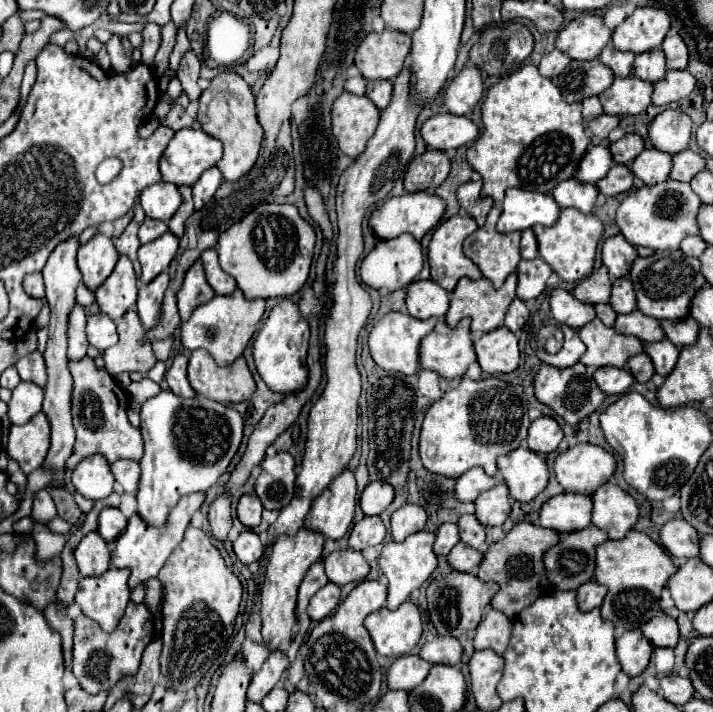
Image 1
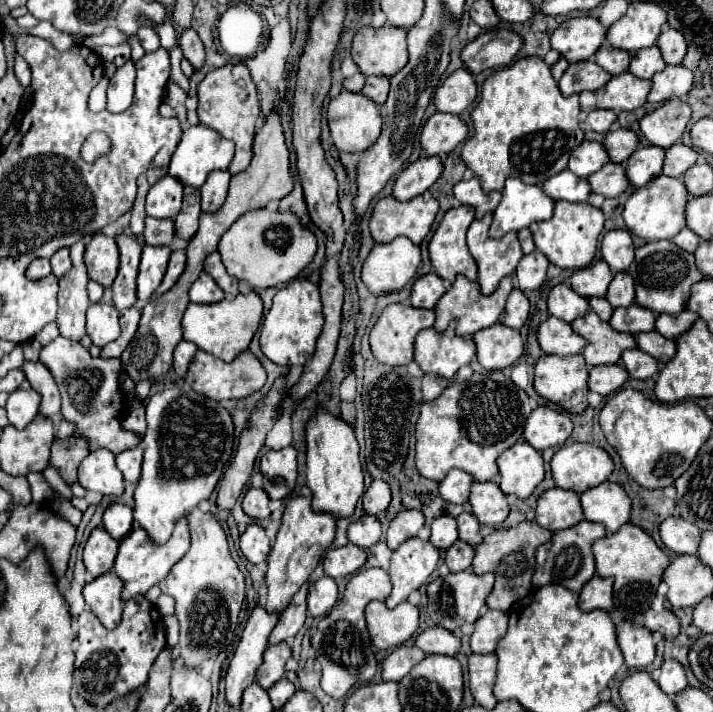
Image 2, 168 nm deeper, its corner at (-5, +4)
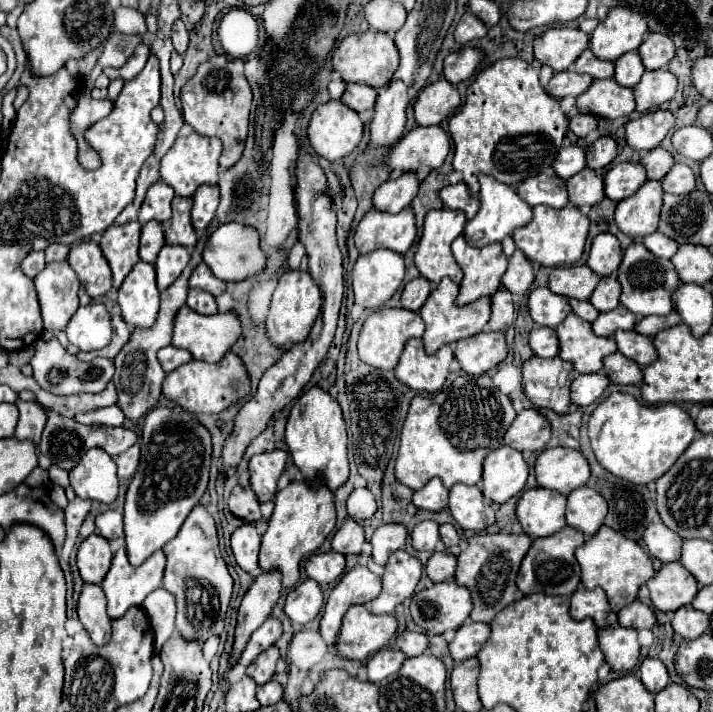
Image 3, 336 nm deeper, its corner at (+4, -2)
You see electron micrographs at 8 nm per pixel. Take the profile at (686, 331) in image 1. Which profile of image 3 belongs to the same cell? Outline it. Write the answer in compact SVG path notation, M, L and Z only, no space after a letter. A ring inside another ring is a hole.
M672 311L672 313L670 313L670 315L666 315L666 317L658 317L658 315L644 317L642 321L638 321L638 323L636 323L636 327L634 327L634 329L636 329L638 333L642 333L642 335L654 337L656 333L660 333L660 331L664 331L664 329L678 325L680 321L682 321L682 319L680 319L678 311Z

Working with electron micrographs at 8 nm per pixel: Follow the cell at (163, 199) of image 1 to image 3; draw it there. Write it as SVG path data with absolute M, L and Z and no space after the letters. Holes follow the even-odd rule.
M158 181L154 183L148 193L146 193L146 199L142 203L142 209L140 209L140 215L138 215L138 221L140 223L148 223L152 219L164 223L170 219L172 211L170 211L170 203L172 203L172 197L174 197L174 191L170 185Z

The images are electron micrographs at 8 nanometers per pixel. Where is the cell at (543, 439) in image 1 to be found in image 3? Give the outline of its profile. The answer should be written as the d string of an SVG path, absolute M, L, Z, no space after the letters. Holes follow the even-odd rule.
M524 409L512 421L510 429L504 435L504 443L516 451L534 451L540 453L550 441L552 429L544 415L536 409Z

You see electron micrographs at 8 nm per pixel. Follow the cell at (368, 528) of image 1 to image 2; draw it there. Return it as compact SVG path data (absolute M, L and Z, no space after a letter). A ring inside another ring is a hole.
M363 515L361 519L353 521L347 529L347 537L353 545L367 549L371 545L375 545L381 537L381 523L375 515Z

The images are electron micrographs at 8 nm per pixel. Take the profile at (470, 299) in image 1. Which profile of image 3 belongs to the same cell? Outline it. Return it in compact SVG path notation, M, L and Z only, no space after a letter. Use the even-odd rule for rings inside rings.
M444 277L440 281L440 285L430 293L430 297L424 303L424 307L420 309L420 315L422 315L424 323L426 323L426 331L422 335L422 341L424 341L424 347L426 347L428 355L438 351L442 345L454 343L458 339L472 337L472 335L484 331L484 327L488 325L488 319L490 319L490 297L482 297L482 299L478 299L474 303L468 303L464 307L456 305L456 297L458 297L458 285L452 283L452 279Z

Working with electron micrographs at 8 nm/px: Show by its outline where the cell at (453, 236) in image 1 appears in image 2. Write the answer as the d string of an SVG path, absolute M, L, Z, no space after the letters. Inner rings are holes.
M461 205L449 209L429 243L431 265L435 273L449 283L453 283L459 273L471 281L477 279L477 265L465 243L465 233L473 219L473 207Z

